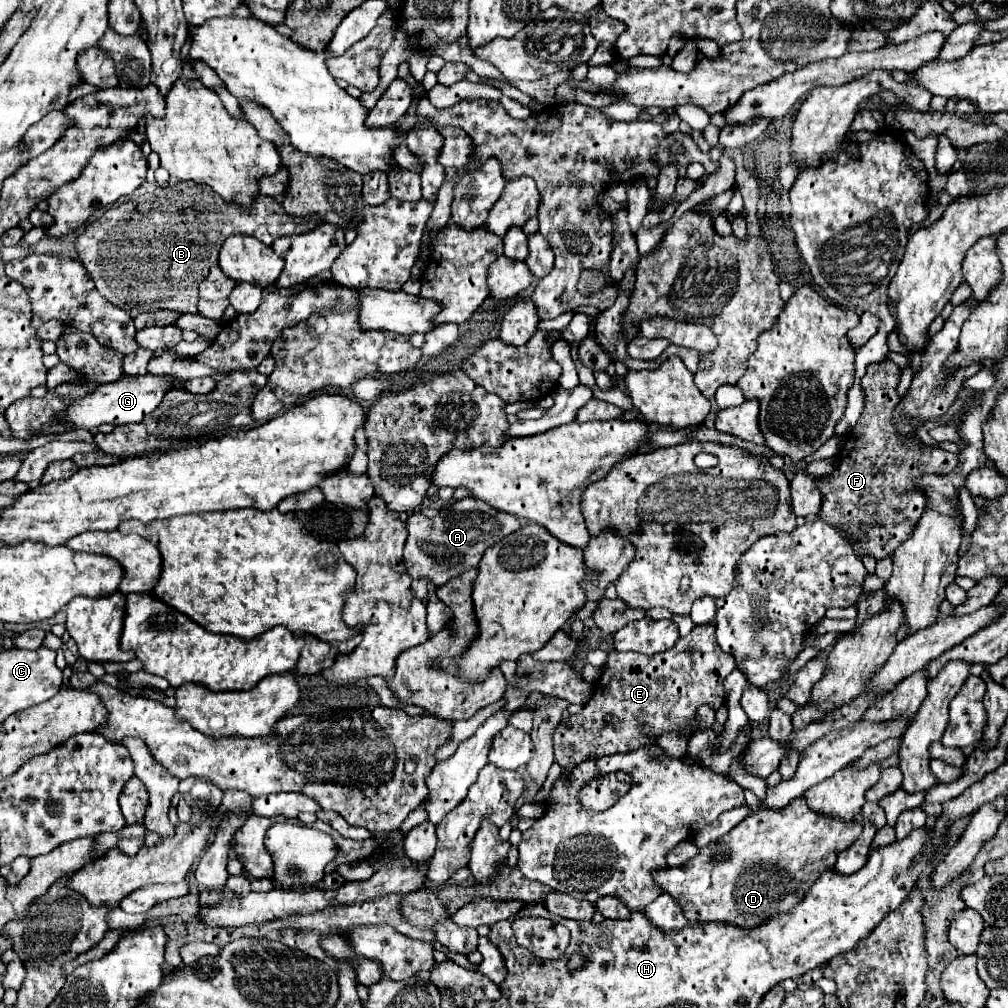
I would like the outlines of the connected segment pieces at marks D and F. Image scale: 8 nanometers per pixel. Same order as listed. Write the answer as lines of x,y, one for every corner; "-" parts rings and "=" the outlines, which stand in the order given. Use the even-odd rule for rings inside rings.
804,798
780,810
758,810
746,816
726,836
700,848
700,852
678,868
658,872
656,880
664,892
676,896
684,916
694,922
724,920
740,928
756,928
762,920
792,908
810,880
836,864
836,852
846,850
862,826
812,812
=
890,360
868,366
862,378
866,408
836,456
838,468
818,482
824,494
820,510
822,520
848,526
854,550
858,554
872,554
876,560
892,554
902,540
910,536
916,520
922,516
926,496
916,488
916,480
924,474
948,474
958,464
956,454
924,444
918,434
904,438
892,426
892,414
900,402
896,396
894,366
896,364
-
874,520
880,520
882,526
874,526
-
858,524
868,526
866,538
862,538

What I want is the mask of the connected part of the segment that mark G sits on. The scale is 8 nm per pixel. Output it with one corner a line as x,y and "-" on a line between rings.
142,374
142,376
122,376
114,384
100,384
94,394
84,396
82,400
76,400
66,412
60,412
58,418
64,422
72,422
74,428
90,430
94,426
100,426
104,422
120,426
130,422
140,422
146,414
150,414
164,398
168,390
172,390
172,376
154,376
154,374

